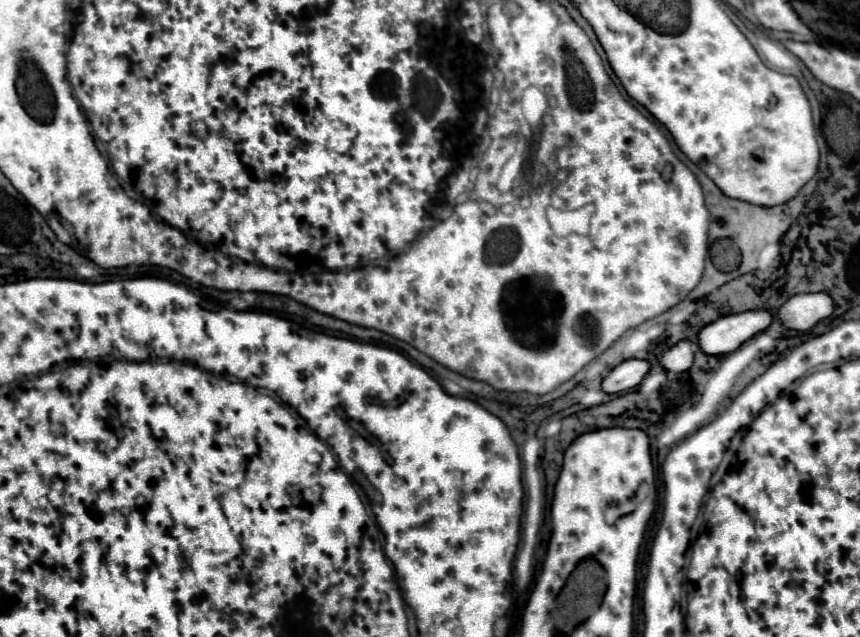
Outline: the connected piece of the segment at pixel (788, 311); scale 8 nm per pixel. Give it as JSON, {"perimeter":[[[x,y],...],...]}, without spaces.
{"perimeter":[[[809,292],[789,298],[789,302],[779,310],[779,316],[787,328],[807,332],[833,312],[835,302],[827,292]]]}

